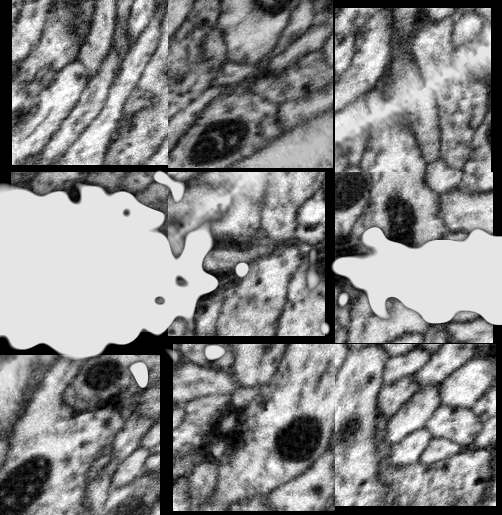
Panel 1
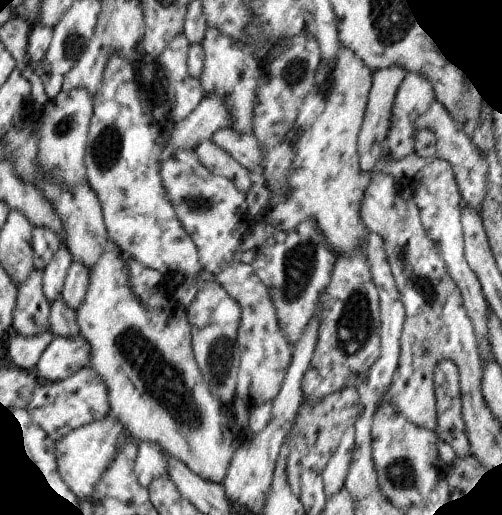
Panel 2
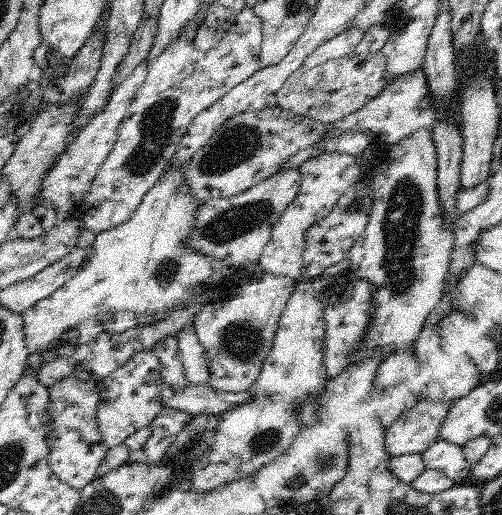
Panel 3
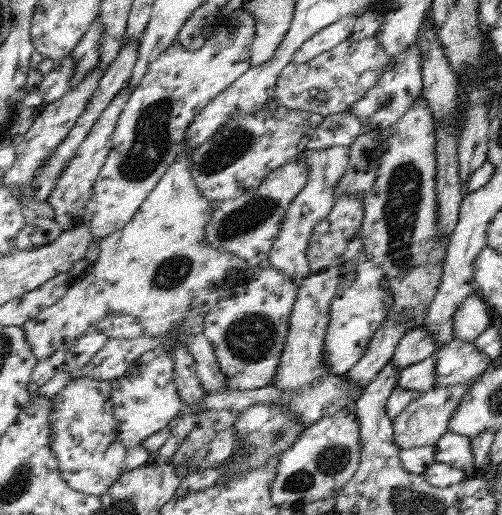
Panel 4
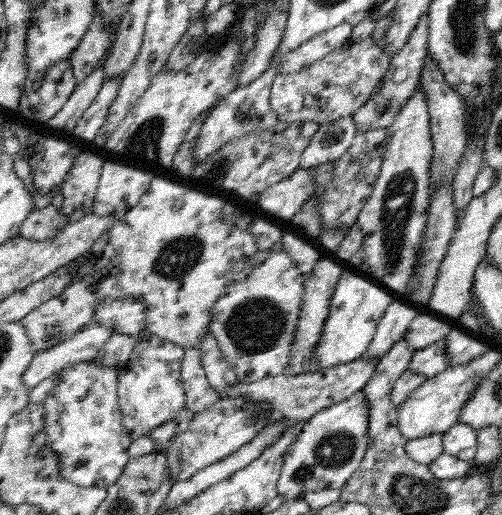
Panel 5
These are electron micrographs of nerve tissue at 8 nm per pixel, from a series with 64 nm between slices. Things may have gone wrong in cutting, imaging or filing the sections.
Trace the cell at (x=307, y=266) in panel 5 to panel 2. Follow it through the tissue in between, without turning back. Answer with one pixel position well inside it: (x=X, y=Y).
(x=265, y=356)

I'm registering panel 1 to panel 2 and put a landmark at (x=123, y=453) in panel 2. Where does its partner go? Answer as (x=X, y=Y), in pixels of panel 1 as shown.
(x=461, y=195)

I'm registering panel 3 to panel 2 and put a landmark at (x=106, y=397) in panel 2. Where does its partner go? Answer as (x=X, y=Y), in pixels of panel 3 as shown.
(x=450, y=269)

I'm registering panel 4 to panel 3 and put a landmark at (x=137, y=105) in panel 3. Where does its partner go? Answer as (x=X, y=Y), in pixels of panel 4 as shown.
(x=132, y=109)

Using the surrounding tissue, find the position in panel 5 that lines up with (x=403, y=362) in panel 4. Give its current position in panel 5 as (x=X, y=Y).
(x=409, y=348)

